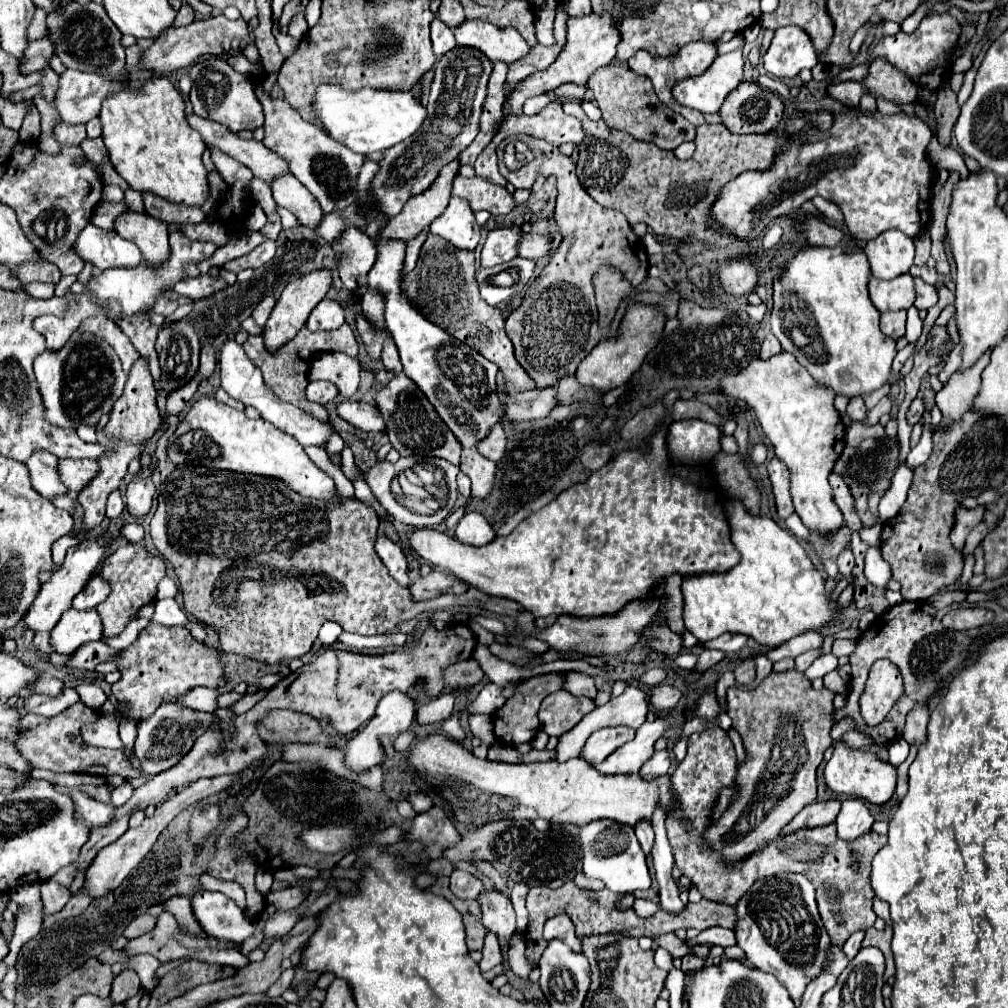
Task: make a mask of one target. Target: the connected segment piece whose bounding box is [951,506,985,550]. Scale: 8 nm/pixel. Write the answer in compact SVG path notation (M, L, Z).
M959 506L957 508L957 522L953 526L953 532L951 532L951 542L957 550L963 550L965 546L965 538L969 536L969 532L983 522L983 514L985 514L985 506L977 506L973 510L965 508L965 506Z

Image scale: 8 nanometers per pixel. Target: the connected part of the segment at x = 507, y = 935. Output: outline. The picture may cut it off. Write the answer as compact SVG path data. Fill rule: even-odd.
M485 892L477 898L481 912L483 912L483 922L485 928L489 928L489 932L495 932L505 956L505 968L509 970L509 940L515 934L515 910L509 902L509 898L505 898L503 894L497 892Z

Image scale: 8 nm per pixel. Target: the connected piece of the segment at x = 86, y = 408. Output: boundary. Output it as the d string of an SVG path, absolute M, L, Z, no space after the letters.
M77 332L61 350L45 350L41 356L37 356L33 370L45 406L45 420L59 428L81 426L81 412L83 424L97 428L99 418L105 412L111 412L115 400L119 400L123 394L127 380L125 372L121 370L121 362L111 346L105 346L105 342L93 338L93 334Z

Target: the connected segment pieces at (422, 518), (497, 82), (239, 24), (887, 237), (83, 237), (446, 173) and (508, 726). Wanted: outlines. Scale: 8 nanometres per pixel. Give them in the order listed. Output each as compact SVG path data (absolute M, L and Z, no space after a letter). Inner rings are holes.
M418 456L401 457L401 460L397 460L395 464L391 462L379 462L379 466L373 466L369 472L365 472L365 482L369 484L371 492L375 494L375 498L379 500L379 504L399 522L407 524L407 526L413 526L413 528L429 528L429 526L435 526L439 524L453 508L455 500L449 498L447 500L447 506L433 512L433 514L417 514L405 506L401 506L393 492L391 492L391 482L393 478L401 472L412 468L418 463Z
M493 62L492 66L491 78L489 78L487 84L487 96L480 117L480 130L477 138L473 140L473 144L459 154L459 162L461 164L473 164L475 162L479 152L495 136L497 124L501 120L504 103L503 84L505 84L505 76L507 76L507 64L504 62Z
M219 14L219 16L211 16L207 20L201 20L201 22L193 22L183 28L165 30L155 40L155 44L143 52L143 62L149 70L153 70L157 74L165 74L165 72L187 68L187 66L195 64L195 60L199 56L221 56L221 52L225 54L231 50L233 40L239 40L243 44L249 42L247 24L243 20L227 20L223 14Z
M889 230L865 244L865 254L871 264L871 272L877 278L889 280L909 272L913 266L915 246L913 238L901 234L899 230Z
M87 224L73 244L73 252L99 270L107 270L113 266L135 266L141 260L139 248L117 236L113 230L97 228L95 224Z
M449 162L437 176L437 182L433 182L433 186L425 190L425 194L413 198L413 202L407 202L405 210L389 220L389 226L385 226L385 238L407 242L415 238L423 228L427 228L437 216L441 216L445 206L449 204L451 182L457 176L457 170L459 162Z
M551 672L551 674L543 674L543 676L535 676L535 678L529 678L525 682L519 684L519 692L515 698L509 698L505 702L505 706L501 710L495 712L493 716L493 726L495 726L495 736L499 742L503 744L523 744L523 742L531 742L535 738L535 734L539 732L539 724L537 724L537 718L533 718L533 714L537 714L539 710L539 704L543 702L545 696L549 696L551 692L563 688L563 680L565 676L563 674L557 674L557 672Z

